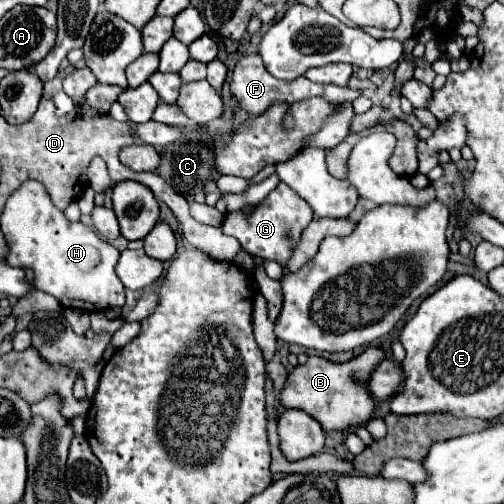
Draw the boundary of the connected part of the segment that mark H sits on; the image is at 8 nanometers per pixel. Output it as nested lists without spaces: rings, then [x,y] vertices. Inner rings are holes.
[[[25,181],[9,195],[1,215],[1,231],[11,249],[5,261],[21,269],[31,267],[35,271],[35,287],[53,295],[61,307],[103,311],[125,305],[125,287],[115,273],[119,251],[83,223],[67,221],[49,201],[39,181]]]

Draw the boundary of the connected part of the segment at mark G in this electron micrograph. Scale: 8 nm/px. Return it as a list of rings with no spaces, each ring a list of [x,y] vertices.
[[[283,181],[265,197],[265,201],[261,201],[259,205],[253,207],[251,213],[245,211],[231,211],[225,215],[225,221],[221,225],[225,235],[231,235],[235,239],[239,239],[241,247],[245,251],[249,251],[255,257],[261,259],[273,259],[279,265],[285,265],[293,245],[297,243],[301,231],[311,223],[313,219],[313,209],[309,207],[307,201],[299,199],[291,187],[287,187]]]

